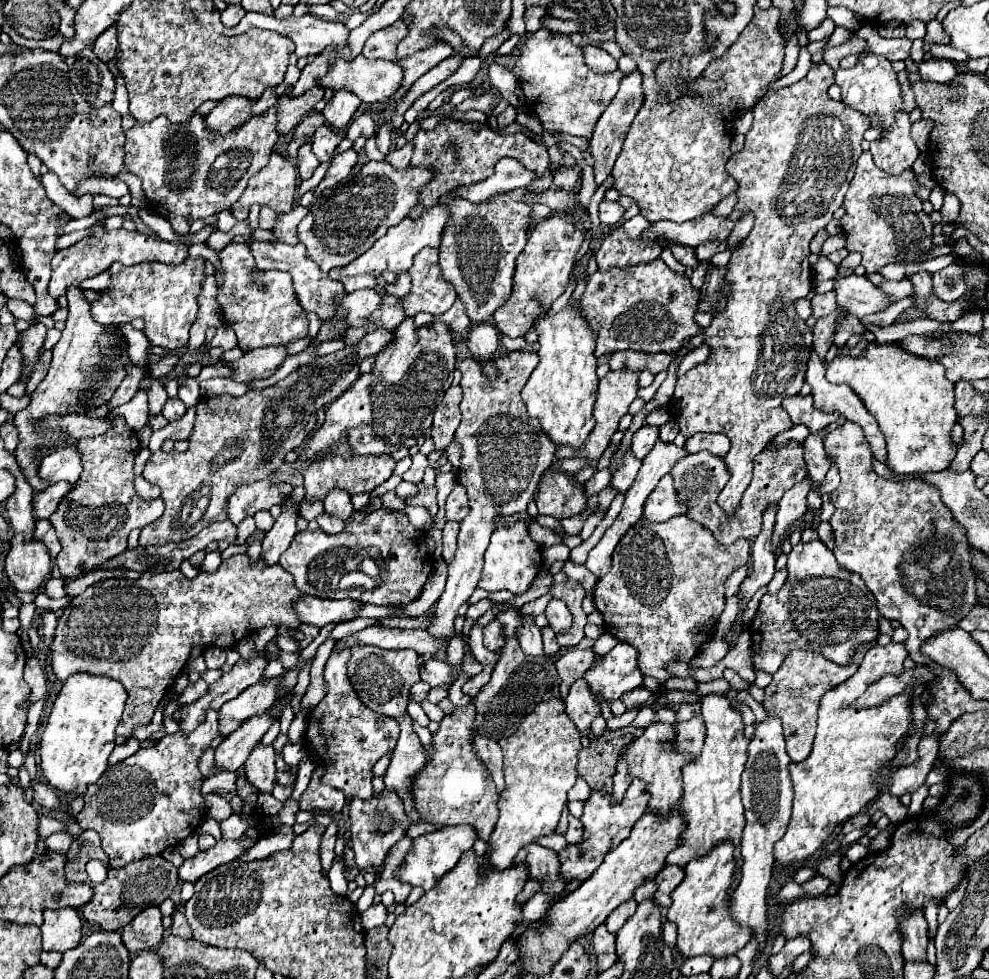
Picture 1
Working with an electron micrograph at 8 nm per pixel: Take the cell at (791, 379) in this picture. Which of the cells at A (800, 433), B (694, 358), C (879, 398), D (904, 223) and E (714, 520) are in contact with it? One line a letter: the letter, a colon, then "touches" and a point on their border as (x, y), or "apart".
A: touches (780, 434)
B: touches (700, 363)
C: apart
D: touches (851, 178)
E: touches (727, 482)

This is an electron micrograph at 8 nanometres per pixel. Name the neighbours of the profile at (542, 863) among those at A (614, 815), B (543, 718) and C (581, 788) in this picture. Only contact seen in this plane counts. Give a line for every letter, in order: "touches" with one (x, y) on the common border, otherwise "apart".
A: touches (561, 870)
B: touches (522, 848)
C: apart

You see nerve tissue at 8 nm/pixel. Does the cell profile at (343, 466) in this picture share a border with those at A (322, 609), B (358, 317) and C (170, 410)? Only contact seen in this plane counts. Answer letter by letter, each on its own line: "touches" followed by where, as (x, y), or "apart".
A: apart
B: apart
C: apart

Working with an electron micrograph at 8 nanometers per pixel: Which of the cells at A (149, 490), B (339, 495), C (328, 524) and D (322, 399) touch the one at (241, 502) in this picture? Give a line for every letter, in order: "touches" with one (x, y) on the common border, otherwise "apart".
A: apart
B: apart
C: apart
D: touches (240, 486)

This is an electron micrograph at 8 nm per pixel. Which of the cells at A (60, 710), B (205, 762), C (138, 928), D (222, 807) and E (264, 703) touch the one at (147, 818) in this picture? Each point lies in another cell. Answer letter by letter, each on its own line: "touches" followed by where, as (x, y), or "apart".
A: touches (96, 781)
B: touches (199, 758)
C: apart
D: touches (205, 806)
E: touches (218, 724)

